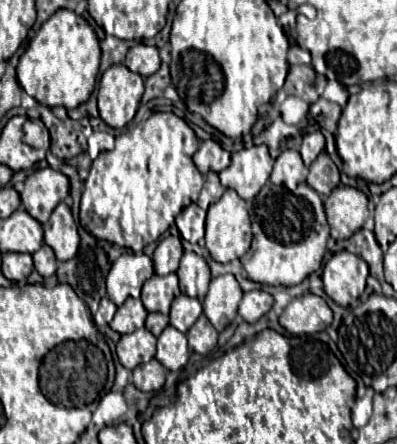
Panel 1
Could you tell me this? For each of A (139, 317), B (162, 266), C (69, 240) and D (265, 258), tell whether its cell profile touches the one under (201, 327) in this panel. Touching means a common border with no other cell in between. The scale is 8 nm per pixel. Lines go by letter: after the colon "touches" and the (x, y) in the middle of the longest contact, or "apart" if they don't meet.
A: apart
B: apart
C: apart
D: apart

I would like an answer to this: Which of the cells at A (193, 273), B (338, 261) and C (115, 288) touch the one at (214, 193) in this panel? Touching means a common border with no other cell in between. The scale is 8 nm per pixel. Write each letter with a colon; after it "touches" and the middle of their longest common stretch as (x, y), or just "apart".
A: apart
B: apart
C: apart

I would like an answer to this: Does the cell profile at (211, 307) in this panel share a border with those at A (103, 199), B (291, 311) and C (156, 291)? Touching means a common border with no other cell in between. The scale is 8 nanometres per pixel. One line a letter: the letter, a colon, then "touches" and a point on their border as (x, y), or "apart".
A: apart
B: apart
C: apart

